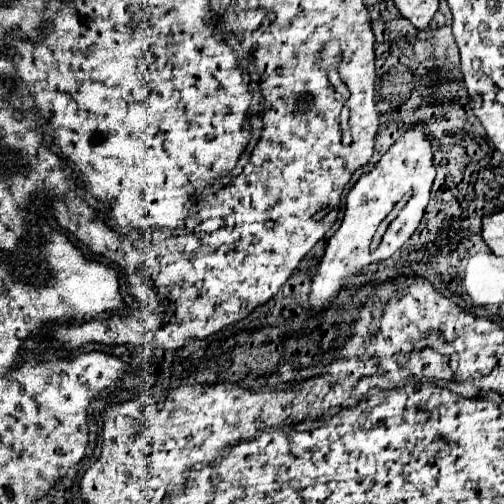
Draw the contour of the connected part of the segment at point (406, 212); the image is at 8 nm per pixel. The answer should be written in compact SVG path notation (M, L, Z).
M417 124L403 132L403 136L381 156L377 166L355 182L347 196L345 218L339 230L331 236L325 256L313 278L311 308L315 310L315 316L309 318L311 332L315 332L315 326L319 324L317 314L333 302L345 280L353 278L359 270L373 262L387 260L411 238L429 202L433 178L435 166L429 132L423 124Z

